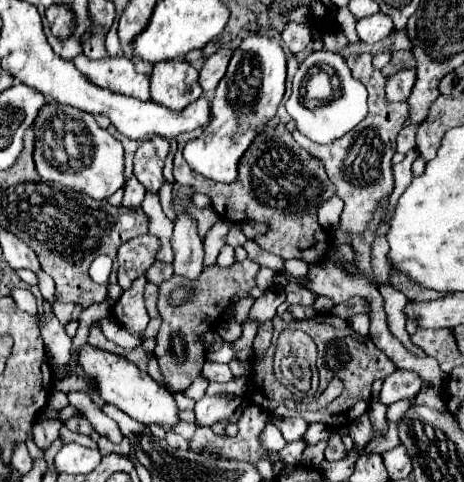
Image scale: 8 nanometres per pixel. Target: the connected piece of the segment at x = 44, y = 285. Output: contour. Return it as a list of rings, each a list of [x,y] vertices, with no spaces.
[[[39,271],[36,274],[38,277],[38,287],[44,299],[46,299],[52,306],[55,302],[55,284],[53,279],[44,271]]]

